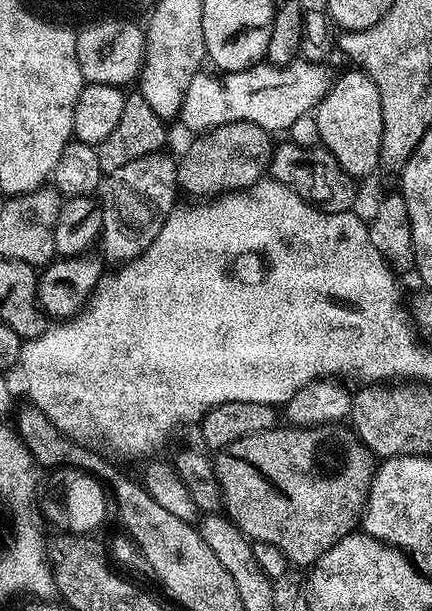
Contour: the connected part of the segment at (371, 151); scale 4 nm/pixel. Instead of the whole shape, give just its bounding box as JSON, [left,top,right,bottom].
[314,68,381,180]

